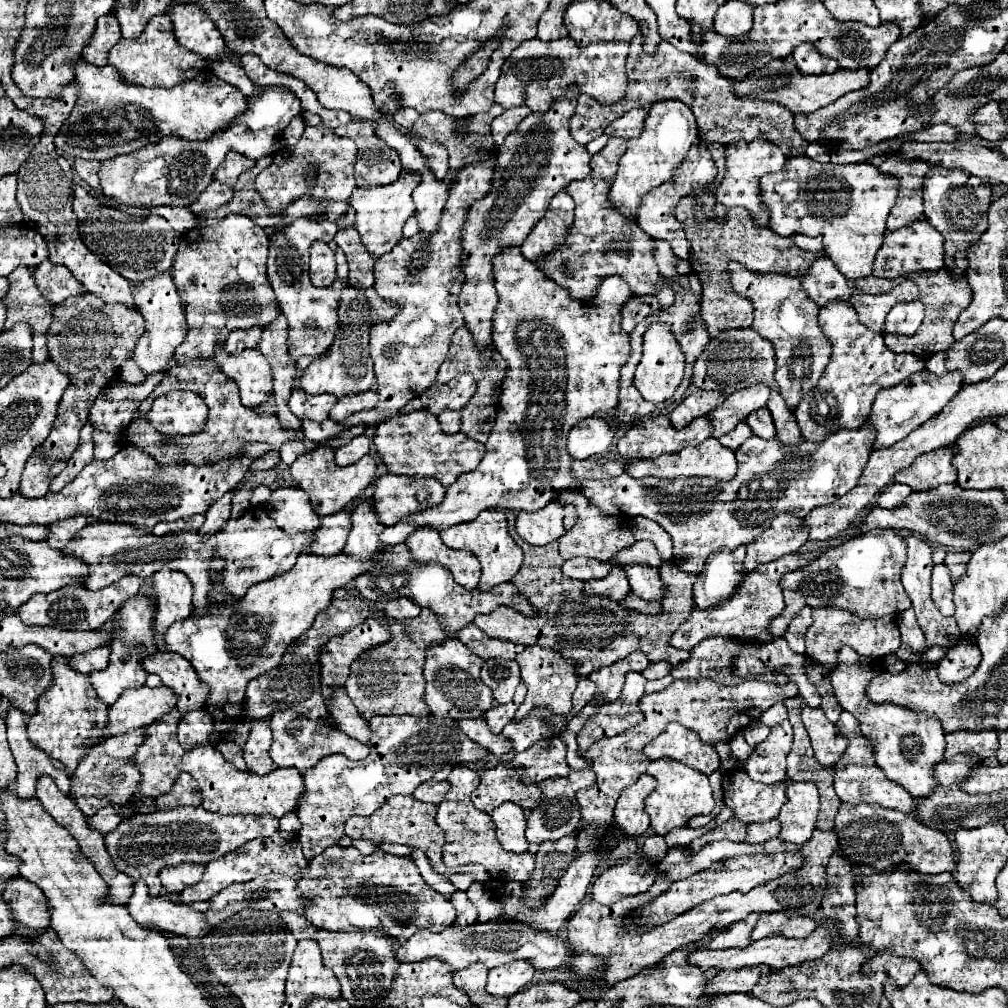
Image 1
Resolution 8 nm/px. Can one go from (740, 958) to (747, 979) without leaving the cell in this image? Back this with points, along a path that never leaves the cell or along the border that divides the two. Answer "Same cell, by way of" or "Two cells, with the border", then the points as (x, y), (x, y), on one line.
Two cells, with the border (716, 972), (736, 971), (746, 968), (756, 968), (758, 966), (767, 966), (769, 968), (769, 971)

